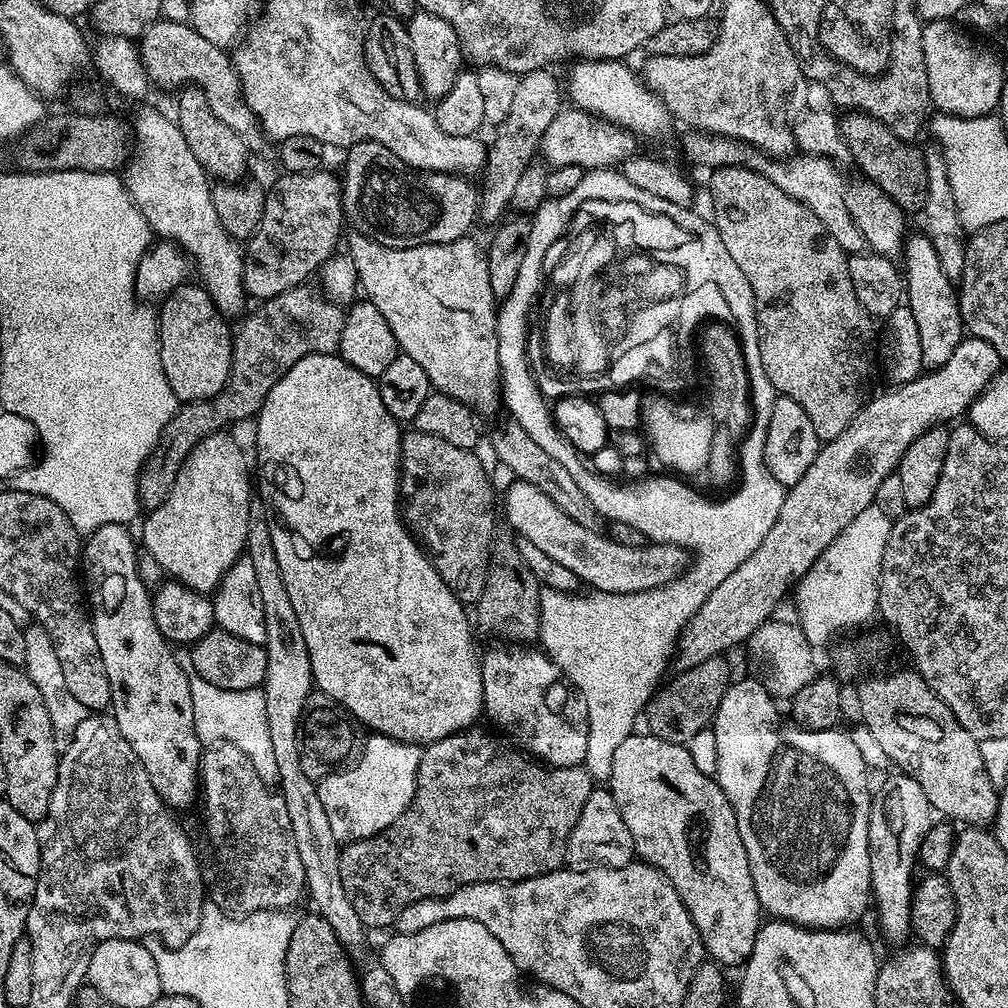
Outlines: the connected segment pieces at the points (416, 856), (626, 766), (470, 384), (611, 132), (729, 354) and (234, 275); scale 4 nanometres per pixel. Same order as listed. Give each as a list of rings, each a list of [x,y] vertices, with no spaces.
[[[473,726],[427,745],[420,754],[420,775],[416,781],[416,793],[410,806],[397,820],[390,822],[390,826],[386,826],[386,830],[365,840],[354,840],[351,844],[341,847],[338,874],[342,874],[342,890],[346,890],[346,898],[350,898],[350,906],[354,906],[354,914],[358,914],[365,929],[384,928],[387,924],[388,927],[395,925],[398,914],[402,914],[402,910],[406,906],[410,906],[410,902],[426,900],[431,896],[445,896],[462,886],[470,886],[474,882],[529,880],[547,872],[557,871],[564,864],[568,839],[578,822],[578,814],[582,814],[582,806],[586,806],[586,798],[590,798],[594,787],[591,774],[578,764],[565,768],[545,766],[543,763],[529,758],[523,751],[517,750],[511,743],[505,742],[499,735],[496,736],[483,732],[480,726]]]
[[[651,734],[640,735],[628,736],[626,742],[622,742],[622,746],[618,746],[618,750],[614,750],[614,766],[610,770],[610,778],[606,782],[614,802],[618,802],[618,810],[622,814],[622,822],[626,822],[626,830],[630,830],[630,838],[634,838],[636,856],[643,863],[649,864],[651,868],[660,871],[672,883],[674,890],[678,890],[678,898],[682,898],[682,902],[698,930],[700,941],[704,944],[705,953],[721,966],[729,966],[728,964],[743,965],[747,961],[748,955],[754,950],[754,938],[758,934],[762,923],[762,909],[758,902],[758,894],[754,890],[754,878],[750,874],[750,862],[746,858],[746,846],[742,846],[742,838],[738,834],[738,822],[734,810],[715,779],[702,774],[702,770],[698,770],[698,766],[694,766],[694,758],[690,758],[685,745],[666,742],[662,738]]]
[[[353,231],[348,240],[347,255],[351,256],[357,270],[359,287],[363,295],[386,318],[394,330],[397,349],[414,358],[426,370],[429,385],[435,391],[460,400],[477,413],[492,412],[502,404],[502,381],[498,358],[496,317],[498,297],[492,291],[488,273],[488,257],[472,238],[456,240],[453,244],[419,244],[409,248],[382,246],[369,240],[361,232]]]
[[[572,106],[567,110],[561,110],[546,126],[546,134],[540,140],[539,151],[552,168],[562,166],[580,166],[585,170],[593,168],[611,168],[637,155],[637,137],[626,128],[620,128],[617,124],[601,120],[599,116],[591,112],[582,112]]]
[[[714,322],[706,330],[702,348],[706,362],[712,370],[709,407],[707,406],[708,415],[714,424],[711,450],[713,452],[730,452],[736,456],[751,427],[752,417],[751,388],[743,349],[739,345],[737,335],[729,325]]]
[[[146,108],[137,114],[134,122],[132,121],[132,129],[135,136],[134,147],[124,168],[124,181],[128,196],[136,205],[136,209],[144,215],[153,233],[175,244],[188,257],[195,275],[196,272],[200,275],[199,283],[208,291],[218,311],[229,317],[236,315],[239,317],[245,311],[244,262],[246,256],[241,245],[226,234],[218,213],[214,210],[212,186],[207,172],[194,158],[194,154],[190,152],[186,143],[186,138],[182,135],[181,128],[169,115],[167,117],[158,110]]]

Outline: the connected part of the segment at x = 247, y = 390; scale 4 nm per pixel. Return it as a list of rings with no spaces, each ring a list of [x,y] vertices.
[[[312,286],[291,288],[274,298],[257,303],[256,309],[252,313],[249,311],[239,321],[240,329],[235,329],[232,365],[224,389],[209,400],[181,403],[174,418],[166,422],[136,480],[136,493],[145,513],[153,512],[166,502],[174,486],[174,478],[178,478],[178,470],[194,446],[202,442],[202,438],[225,431],[229,427],[227,424],[236,424],[247,416],[248,419],[255,417],[264,405],[266,394],[270,394],[276,381],[286,374],[286,370],[290,370],[290,366],[294,366],[294,362],[309,354],[335,353],[339,349],[345,309],[323,291],[315,292],[308,287]]]

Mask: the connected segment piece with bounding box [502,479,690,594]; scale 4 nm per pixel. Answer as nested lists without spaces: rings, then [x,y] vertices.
[[[515,479],[508,490],[503,493],[502,498],[504,498],[502,516],[503,519],[504,516],[508,519],[507,527],[516,536],[534,542],[534,546],[538,546],[538,550],[543,550],[548,557],[554,558],[554,562],[566,566],[566,570],[574,570],[574,574],[578,574],[580,581],[589,589],[610,594],[634,594],[642,590],[654,590],[661,588],[664,584],[669,584],[672,580],[679,580],[690,567],[690,553],[686,548],[651,542],[642,549],[622,546],[609,539],[607,535],[598,536],[600,534],[593,528],[578,526],[578,522],[574,522],[574,518],[562,514],[562,510],[558,510],[558,506],[554,506],[554,502],[550,502],[550,498],[546,498],[546,494],[542,494],[542,490],[538,490],[538,486],[525,480]]]

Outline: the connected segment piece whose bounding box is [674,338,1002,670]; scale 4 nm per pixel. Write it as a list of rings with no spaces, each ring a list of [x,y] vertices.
[[[965,338],[942,366],[893,387],[893,392],[884,392],[873,400],[871,397],[850,422],[850,426],[846,426],[838,438],[827,441],[821,447],[814,462],[810,462],[810,470],[806,470],[806,474],[802,474],[802,478],[798,478],[798,482],[785,491],[782,510],[774,526],[770,526],[770,534],[762,538],[762,546],[758,546],[758,550],[754,550],[754,554],[750,554],[750,558],[746,558],[746,562],[742,562],[742,566],[738,566],[738,570],[734,570],[734,574],[730,574],[730,578],[726,578],[726,582],[722,582],[722,586],[710,594],[710,598],[706,598],[706,602],[702,602],[694,618],[680,631],[674,649],[675,667],[680,670],[693,668],[698,666],[698,662],[706,662],[706,658],[724,656],[731,648],[748,642],[763,623],[777,615],[776,607],[780,599],[795,589],[801,578],[814,566],[815,560],[846,530],[846,526],[850,526],[850,522],[854,522],[862,510],[875,505],[878,486],[882,486],[884,479],[899,469],[902,454],[910,450],[910,442],[926,434],[926,430],[947,425],[947,420],[959,421],[972,403],[988,389],[989,382],[1001,368],[1001,358],[990,342]]]

